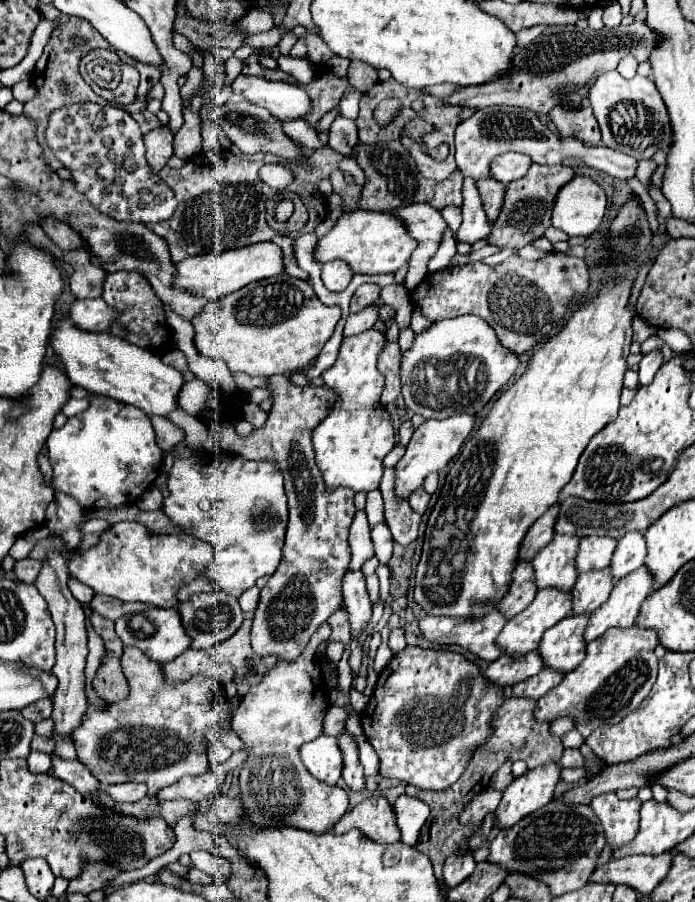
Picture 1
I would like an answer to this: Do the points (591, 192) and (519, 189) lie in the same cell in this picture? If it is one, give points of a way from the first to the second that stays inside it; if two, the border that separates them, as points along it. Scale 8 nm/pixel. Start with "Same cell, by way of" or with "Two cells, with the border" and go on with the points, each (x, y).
Two cells, with the border (551, 225), (551, 213), (553, 210), (555, 197), (557, 197), (558, 190), (561, 190), (562, 186), (565, 186), (576, 175), (576, 172)

